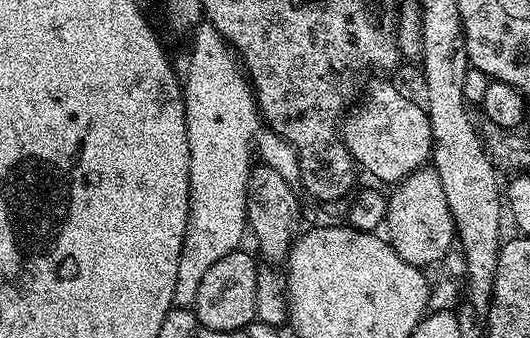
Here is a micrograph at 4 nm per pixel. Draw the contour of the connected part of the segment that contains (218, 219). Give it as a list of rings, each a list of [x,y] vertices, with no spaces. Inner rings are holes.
[[[207,21],[192,28],[193,48],[189,51],[189,68],[183,71],[187,145],[189,146],[189,220],[183,237],[183,253],[179,253],[179,273],[175,277],[174,308],[192,308],[195,293],[207,274],[227,253],[242,246],[241,238],[247,235],[247,181],[255,163],[255,132],[259,127],[259,112],[253,98],[253,88],[234,52],[216,29]]]

